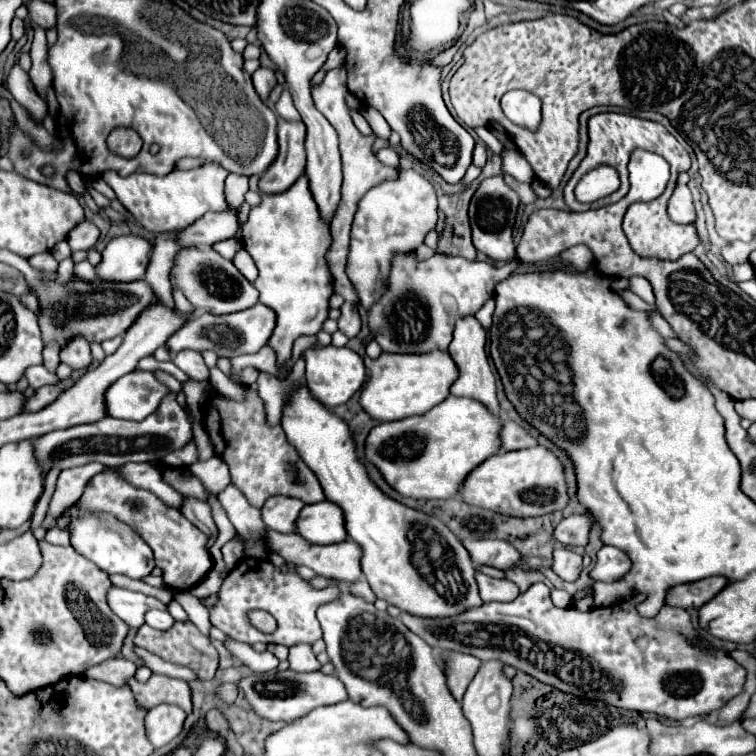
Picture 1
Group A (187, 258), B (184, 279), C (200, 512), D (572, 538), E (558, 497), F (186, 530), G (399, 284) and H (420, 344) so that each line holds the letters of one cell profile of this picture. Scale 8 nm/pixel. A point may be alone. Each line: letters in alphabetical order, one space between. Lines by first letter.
A B
C
D
E
F
G H

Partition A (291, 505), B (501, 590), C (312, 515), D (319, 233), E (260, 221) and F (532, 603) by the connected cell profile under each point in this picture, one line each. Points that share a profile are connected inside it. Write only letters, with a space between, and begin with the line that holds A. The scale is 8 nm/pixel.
A
B
C
D E
F

